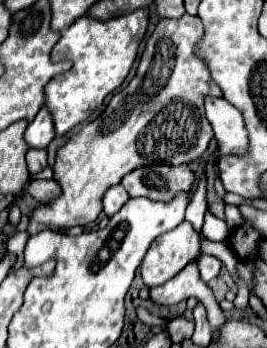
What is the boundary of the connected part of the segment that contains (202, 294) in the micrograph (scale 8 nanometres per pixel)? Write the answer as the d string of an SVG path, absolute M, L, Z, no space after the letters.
M191 262L189 268L181 270L173 280L169 280L167 284L161 284L157 288L151 288L151 292L149 292L151 302L161 304L161 306L179 304L181 300L187 300L189 296L195 296L207 308L213 330L225 322L225 314L219 308L219 302L215 300L213 292L207 288L207 284L197 274L197 262Z

